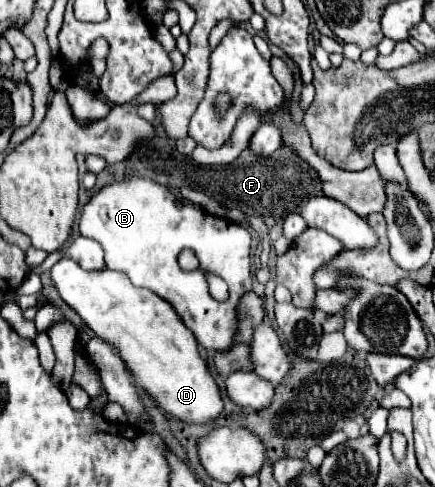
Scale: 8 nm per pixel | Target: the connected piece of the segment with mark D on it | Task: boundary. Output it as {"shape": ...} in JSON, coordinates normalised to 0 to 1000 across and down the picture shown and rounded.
{"shape":[[[145,526],[117,550],[117,571],[126,579],[126,591],[140,616],[154,628],[163,628],[223,690],[246,694],[274,719],[278,735],[292,743],[297,760],[306,764],[315,797],[338,801],[379,850],[421,867],[480,867],[508,850],[513,825],[508,825],[503,793],[494,789],[485,764],[476,760],[471,739],[457,727],[453,698],[439,686],[439,678],[430,678],[425,661],[416,661],[411,645],[402,645],[398,628],[379,612],[366,612],[356,600],[338,591],[306,587],[301,575],[283,559],[264,559],[251,550],[228,554],[228,559],[191,554],[159,526]]]}

